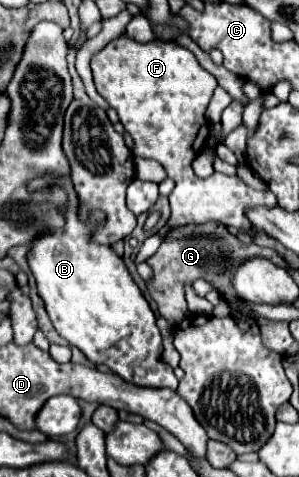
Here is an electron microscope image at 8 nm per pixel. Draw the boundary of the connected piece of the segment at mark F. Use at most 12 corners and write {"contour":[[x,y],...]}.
{"contour":[[127,35],[93,59],[97,93],[175,181],[169,225],[275,205],[238,176],[201,179],[217,79],[179,43]]}

